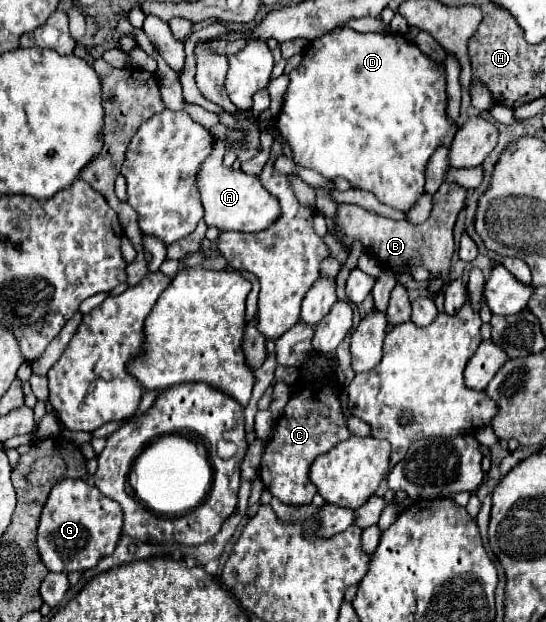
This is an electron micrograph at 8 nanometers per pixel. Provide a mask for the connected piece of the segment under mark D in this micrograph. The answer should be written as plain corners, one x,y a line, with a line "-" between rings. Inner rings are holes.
333,29
327,35
315,39
309,43
301,65
289,73
291,83
287,87
285,99
283,99
283,109
279,113
277,119
277,127
279,133
283,137
283,141
291,147
293,151
293,161
297,165
303,165
307,169
317,171
319,175
323,175
329,181
335,181
339,177
347,179
351,183
353,189
363,189
363,191
371,191
381,203
407,213
417,199
425,193
425,167
431,159
431,155
439,149
439,147
451,147
453,137
457,133
457,125
449,119
447,115
447,81
445,81
445,67
437,65
429,55
425,55
417,43
407,41
405,35
397,35
397,33
357,33
353,29

